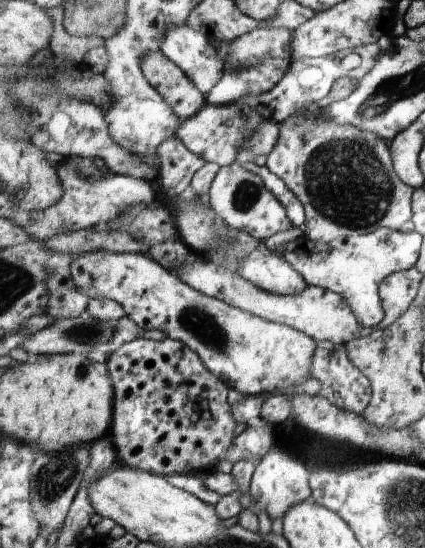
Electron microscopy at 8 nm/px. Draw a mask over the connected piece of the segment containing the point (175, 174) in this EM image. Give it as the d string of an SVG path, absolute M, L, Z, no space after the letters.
M177 136L164 142L157 153L162 158L160 183L171 199L188 193L195 173L207 163Z

